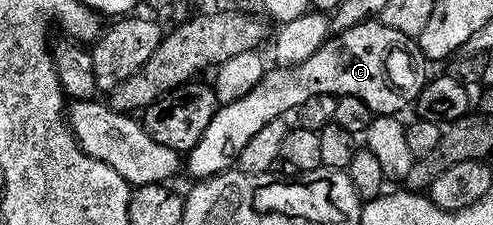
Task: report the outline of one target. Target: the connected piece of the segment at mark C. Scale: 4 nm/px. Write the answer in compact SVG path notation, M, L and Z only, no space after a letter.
M372 20L353 28L344 34L335 34L328 38L327 43L319 49L309 60L305 60L300 66L290 68L275 68L275 71L264 73L261 84L236 102L228 102L220 105L219 111L213 116L213 124L209 124L209 132L193 148L185 158L185 170L195 177L195 180L206 180L216 178L218 174L226 174L238 163L241 152L249 145L249 140L265 128L265 124L273 124L273 120L278 118L286 119L287 113L298 111L305 100L310 100L312 96L322 94L334 94L340 98L345 96L357 96L369 104L369 108L376 116L399 116L406 106L414 107L418 103L421 92L425 89L429 81L429 63L423 57L423 49L418 41L409 36L401 36L401 32L393 32L393 28L385 28L383 23Z

